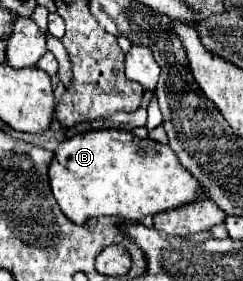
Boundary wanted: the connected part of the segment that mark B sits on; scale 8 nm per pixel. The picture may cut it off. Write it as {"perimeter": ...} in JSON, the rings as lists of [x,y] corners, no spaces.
{"perimeter":[[[90,130],[86,134],[72,136],[64,140],[56,152],[50,174],[50,188],[60,206],[60,210],[76,224],[82,224],[94,216],[118,216],[124,220],[138,222],[144,216],[156,216],[160,212],[168,212],[172,208],[180,208],[182,204],[190,204],[206,198],[204,188],[198,180],[180,164],[178,156],[168,148],[168,144],[156,140],[140,140],[132,132],[124,130]]]}

